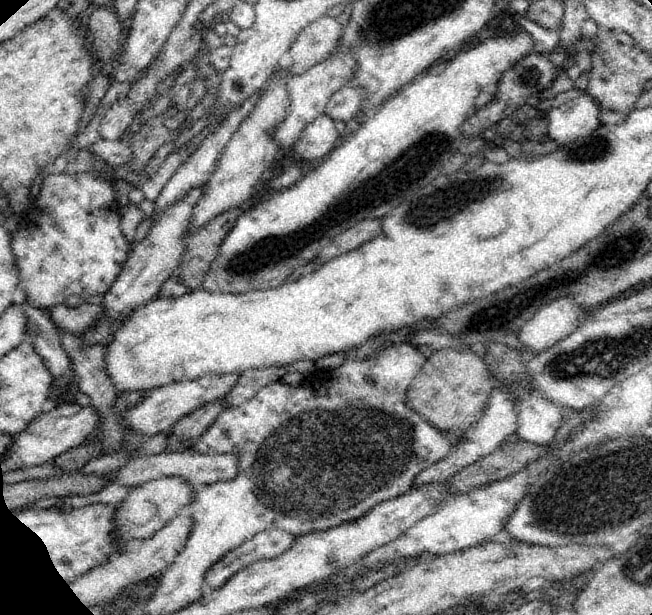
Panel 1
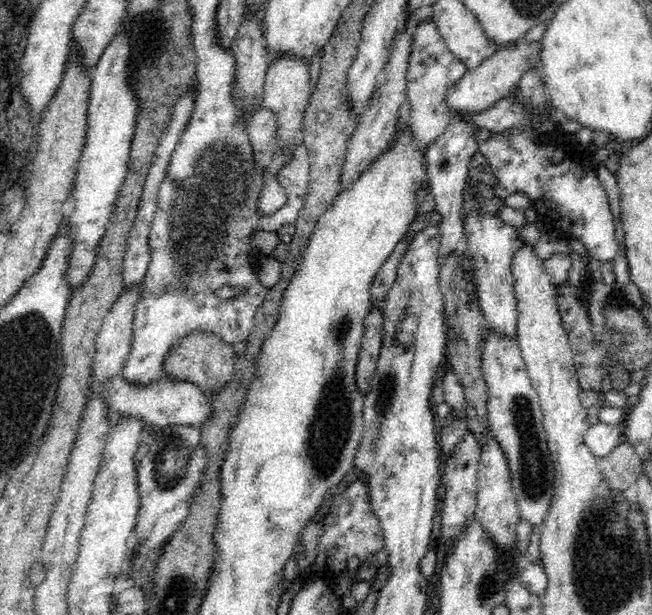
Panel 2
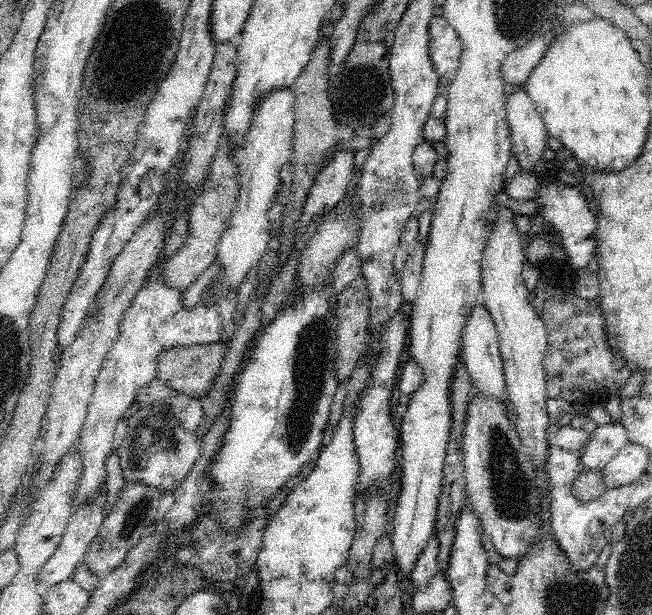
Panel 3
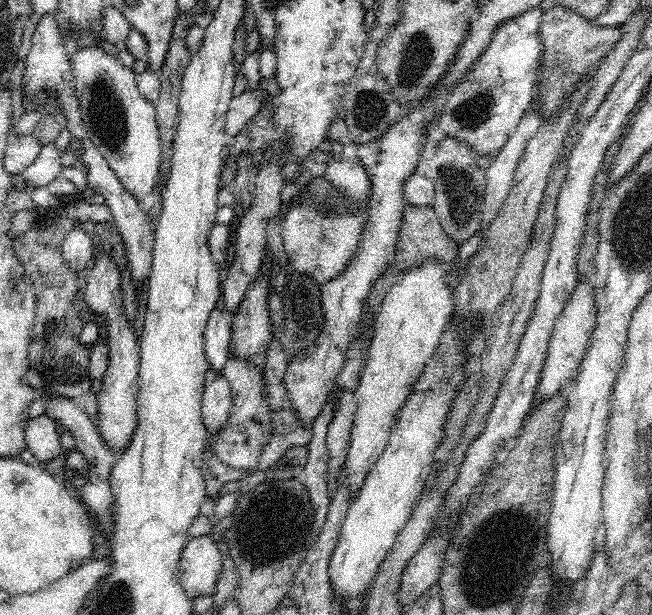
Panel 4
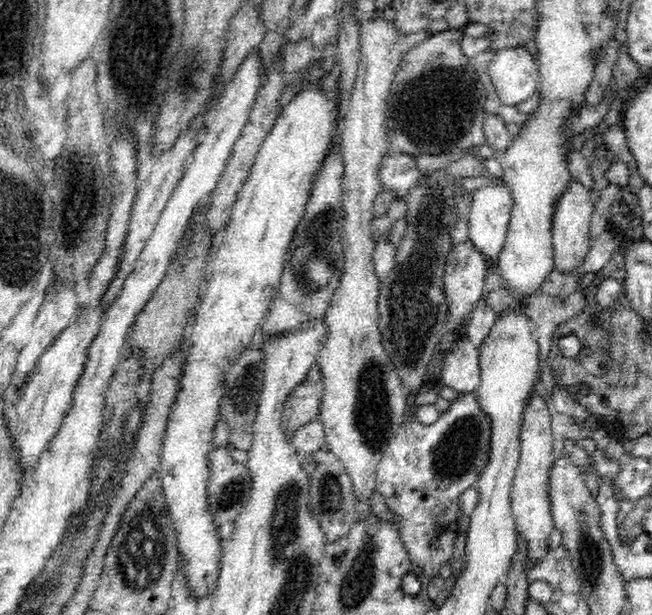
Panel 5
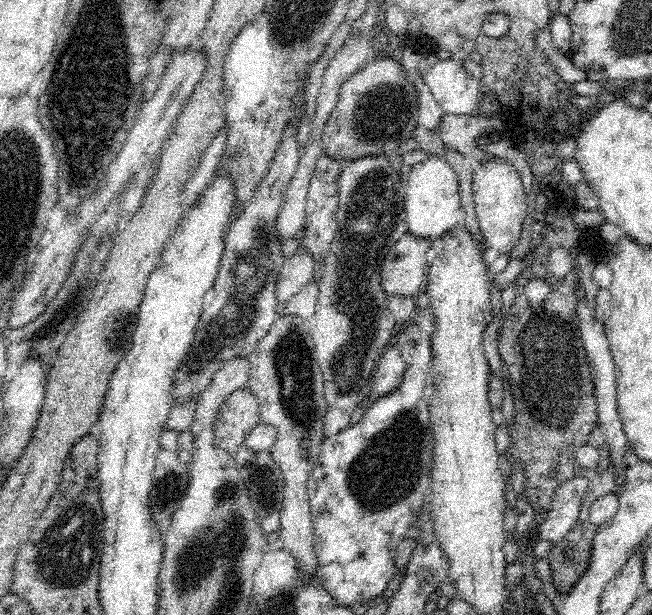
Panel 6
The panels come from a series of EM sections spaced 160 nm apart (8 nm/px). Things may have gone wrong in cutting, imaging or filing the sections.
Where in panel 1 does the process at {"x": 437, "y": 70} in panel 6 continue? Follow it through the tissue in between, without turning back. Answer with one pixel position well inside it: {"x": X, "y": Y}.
{"x": 23, "y": 390}

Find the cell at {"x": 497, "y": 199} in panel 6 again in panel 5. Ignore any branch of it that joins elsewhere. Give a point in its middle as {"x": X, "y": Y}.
{"x": 571, "y": 238}

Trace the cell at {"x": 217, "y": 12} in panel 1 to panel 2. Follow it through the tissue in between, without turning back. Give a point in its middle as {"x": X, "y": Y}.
{"x": 621, "y": 468}

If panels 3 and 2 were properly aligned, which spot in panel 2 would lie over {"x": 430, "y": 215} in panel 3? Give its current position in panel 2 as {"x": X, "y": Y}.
{"x": 452, "y": 210}

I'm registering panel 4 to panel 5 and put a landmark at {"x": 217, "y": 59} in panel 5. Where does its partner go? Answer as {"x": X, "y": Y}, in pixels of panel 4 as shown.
{"x": 467, "y": 567}

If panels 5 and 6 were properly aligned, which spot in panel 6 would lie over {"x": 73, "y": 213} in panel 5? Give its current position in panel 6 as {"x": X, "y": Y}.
{"x": 11, "y": 198}

